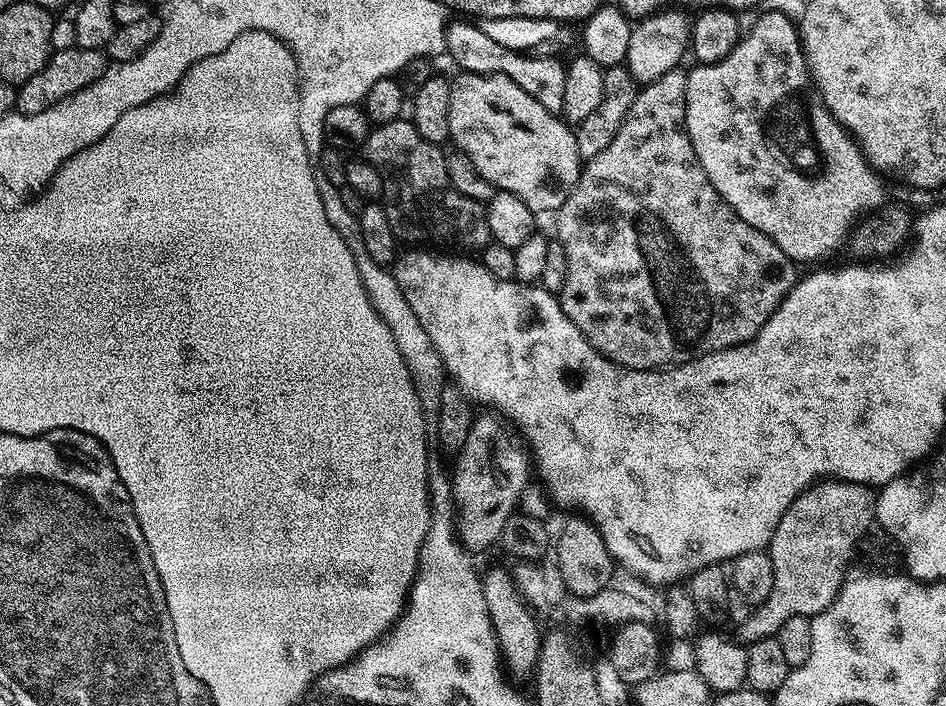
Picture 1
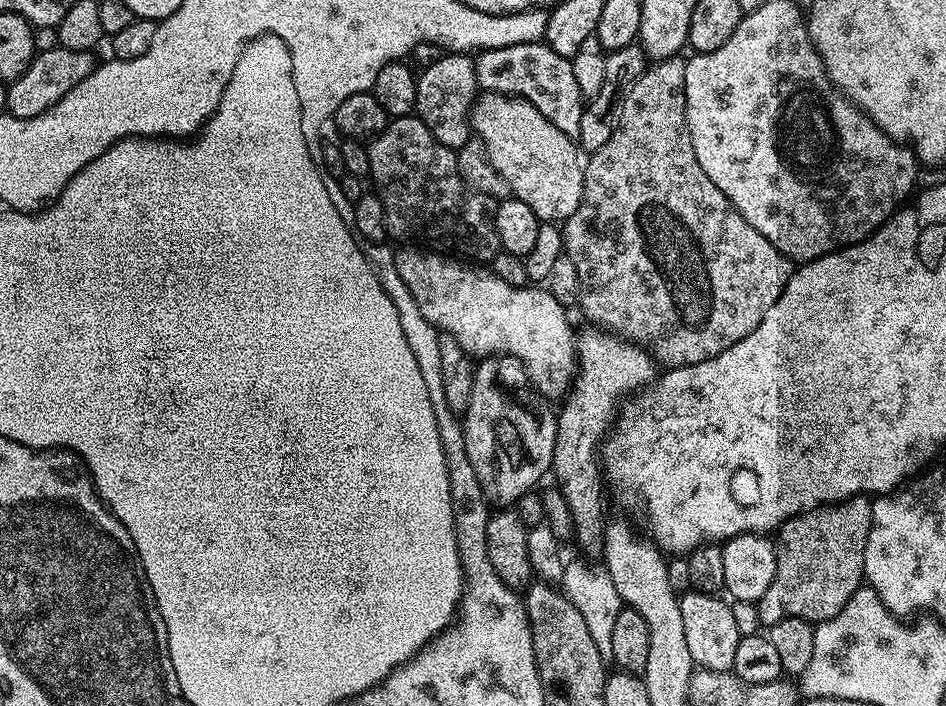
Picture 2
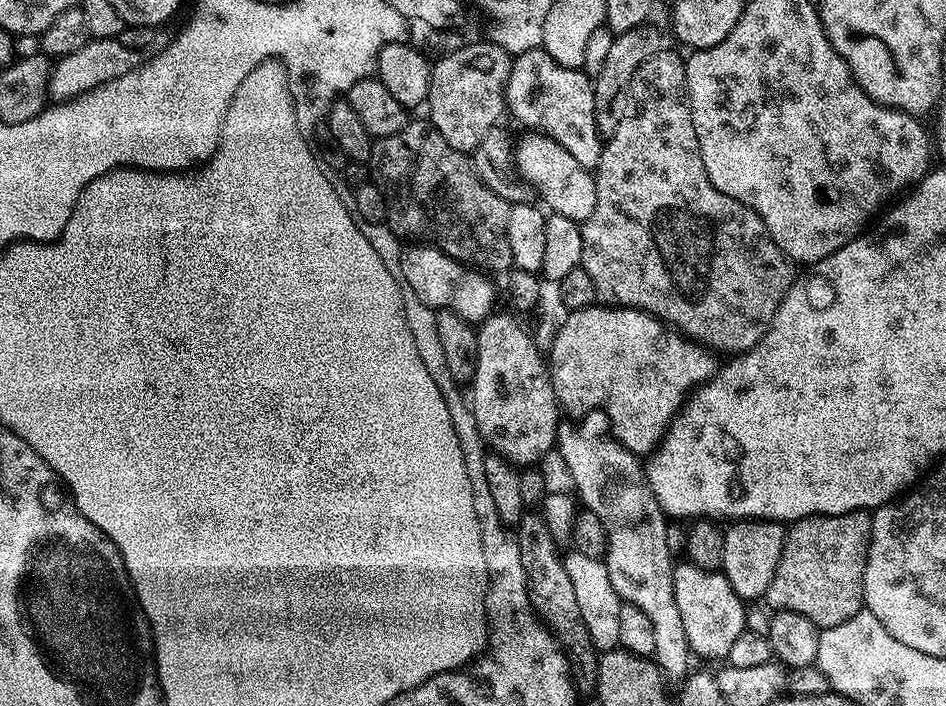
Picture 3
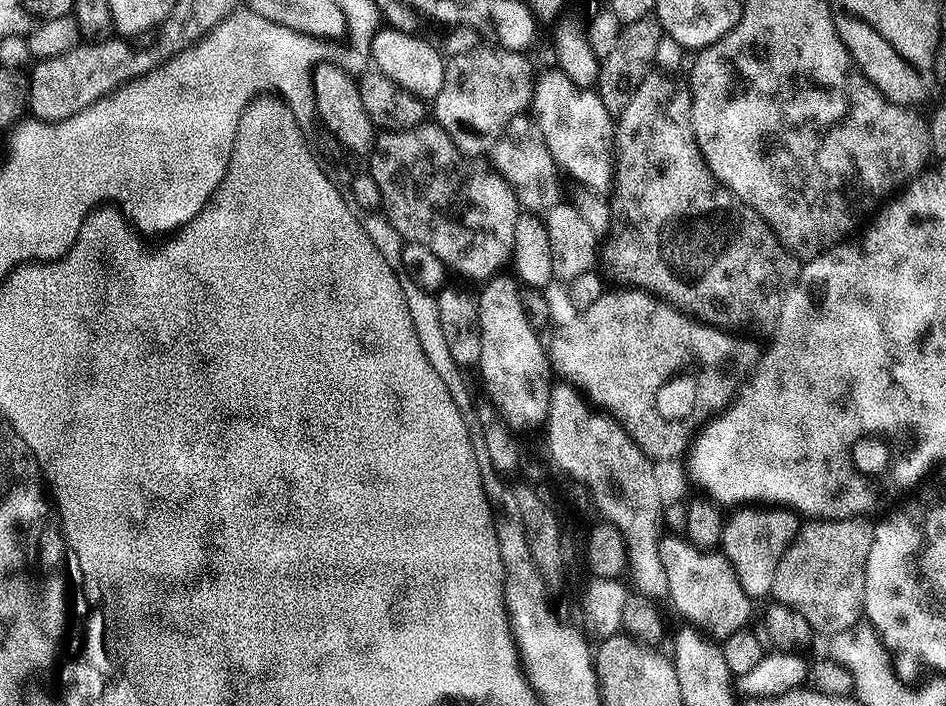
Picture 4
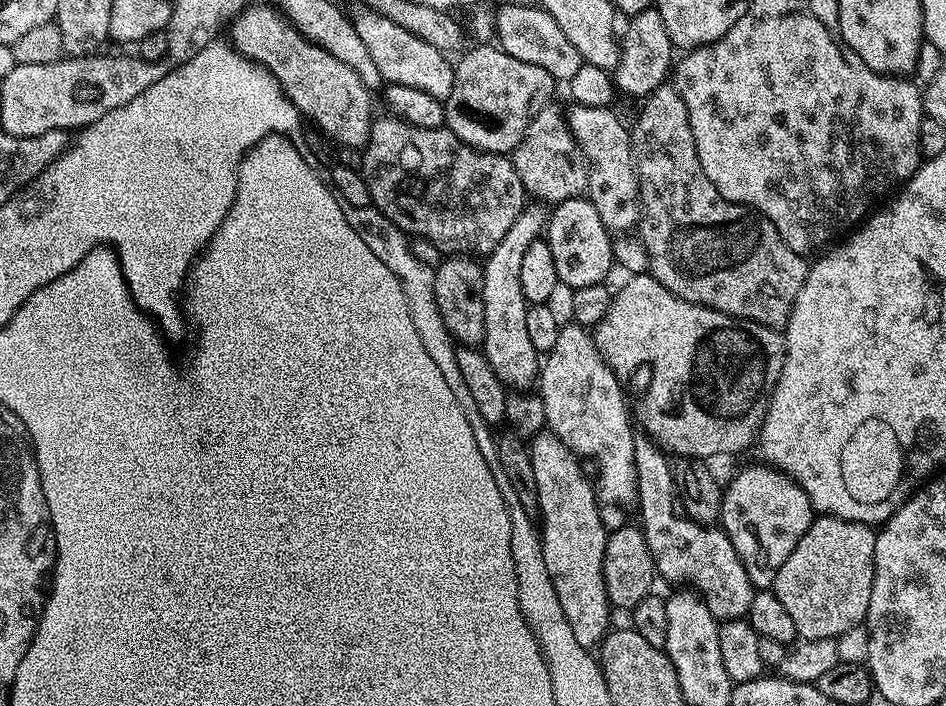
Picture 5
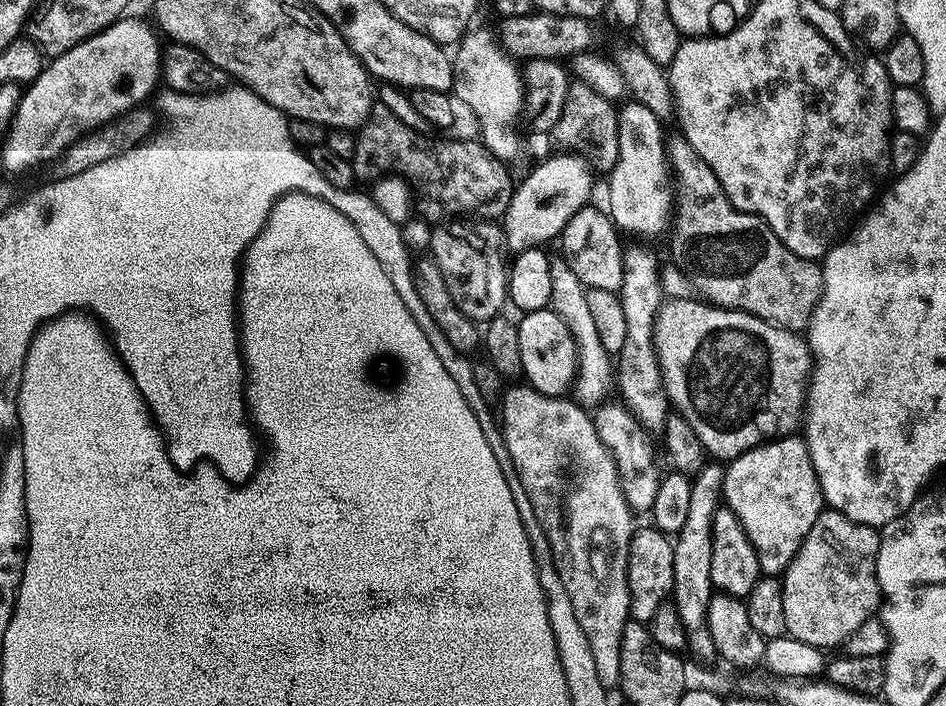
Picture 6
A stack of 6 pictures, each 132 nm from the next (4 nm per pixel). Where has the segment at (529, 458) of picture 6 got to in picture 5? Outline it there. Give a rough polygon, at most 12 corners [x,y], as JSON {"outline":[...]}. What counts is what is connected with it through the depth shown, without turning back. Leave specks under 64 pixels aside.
{"outline":[[547,430],[530,451],[542,558],[574,638],[614,615],[609,531],[581,457]]}

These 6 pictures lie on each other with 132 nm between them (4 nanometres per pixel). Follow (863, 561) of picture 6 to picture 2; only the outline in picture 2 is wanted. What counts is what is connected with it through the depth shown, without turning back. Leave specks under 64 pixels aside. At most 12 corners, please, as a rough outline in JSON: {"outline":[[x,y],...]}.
{"outline":[[867,495],[774,536],[761,625],[837,616],[865,583]]}

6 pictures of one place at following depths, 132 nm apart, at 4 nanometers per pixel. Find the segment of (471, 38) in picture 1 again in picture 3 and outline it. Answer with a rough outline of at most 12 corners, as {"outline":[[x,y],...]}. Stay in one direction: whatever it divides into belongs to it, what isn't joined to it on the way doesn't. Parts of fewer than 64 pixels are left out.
{"outline":[[543,47],[515,57],[506,108],[592,170],[593,81]]}

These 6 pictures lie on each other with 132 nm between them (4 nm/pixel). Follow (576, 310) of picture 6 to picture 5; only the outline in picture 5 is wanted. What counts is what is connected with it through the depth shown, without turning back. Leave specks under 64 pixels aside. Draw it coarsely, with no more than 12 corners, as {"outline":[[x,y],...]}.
{"outline":[[561,327],[539,365],[547,431],[635,501],[621,377],[589,329]]}

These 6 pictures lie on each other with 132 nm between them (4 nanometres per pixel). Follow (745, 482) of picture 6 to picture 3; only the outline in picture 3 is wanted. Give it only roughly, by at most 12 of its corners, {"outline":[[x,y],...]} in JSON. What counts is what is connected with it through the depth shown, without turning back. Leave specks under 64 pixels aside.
{"outline":[[741,519],[724,528],[722,571],[745,602],[767,597],[786,528]]}

